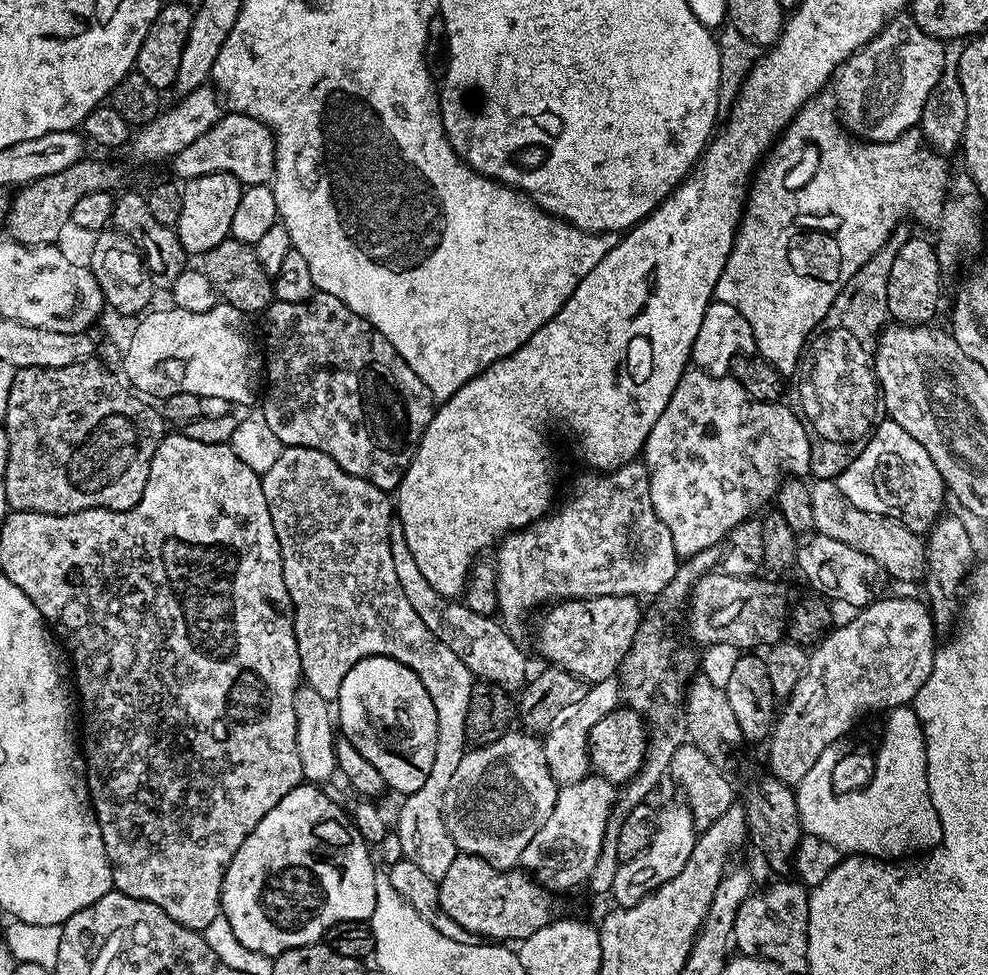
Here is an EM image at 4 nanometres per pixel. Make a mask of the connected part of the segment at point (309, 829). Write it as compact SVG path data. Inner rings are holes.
M302 782L297 788L290 790L290 794L286 794L286 798L282 798L282 802L278 802L278 806L274 806L274 810L270 810L270 814L266 814L266 818L262 818L262 822L258 822L258 826L254 826L254 830L248 835L246 842L242 842L242 846L238 846L238 850L226 870L220 891L222 919L230 926L232 940L235 943L240 943L248 952L261 952L262 955L268 956L267 958L275 958L291 948L323 941L328 928L338 922L350 922L351 920L368 922L374 914L374 876L378 868L377 865L372 865L372 856L368 853L371 852L369 845L365 844L358 834L358 830L352 825L349 813L345 809L343 812L326 793L320 791L324 790L308 782Z

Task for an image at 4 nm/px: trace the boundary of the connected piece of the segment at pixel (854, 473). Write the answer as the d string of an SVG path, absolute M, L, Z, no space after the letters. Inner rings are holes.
M884 418L875 425L868 444L846 467L838 479L842 494L858 510L879 516L891 516L912 532L927 533L941 518L946 487L942 474L926 454L926 446L898 426L898 422Z

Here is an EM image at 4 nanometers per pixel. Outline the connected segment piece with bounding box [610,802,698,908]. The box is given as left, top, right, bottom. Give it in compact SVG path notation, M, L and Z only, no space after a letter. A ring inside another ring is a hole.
M679 803L668 804L661 812L659 809L655 813L652 840L642 852L619 865L610 893L611 899L616 899L619 907L629 908L642 902L642 898L658 890L658 886L670 882L670 878L674 878L674 874L679 874L682 866L686 866L686 858L690 858L690 850L694 850L696 845L698 824L693 809L687 803Z

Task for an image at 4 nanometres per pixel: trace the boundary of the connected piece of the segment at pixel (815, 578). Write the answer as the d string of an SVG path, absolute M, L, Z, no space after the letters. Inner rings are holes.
M815 533L809 535L805 543L804 541L797 547L796 563L797 569L800 568L805 578L812 584L813 591L823 594L831 601L842 602L848 606L852 606L854 610L859 610L873 604L876 600L881 599L886 593L886 584L890 582L890 577L884 567L869 555L862 554L861 551L854 550L853 547L846 546L844 542L838 542L834 538L826 538L825 535Z

